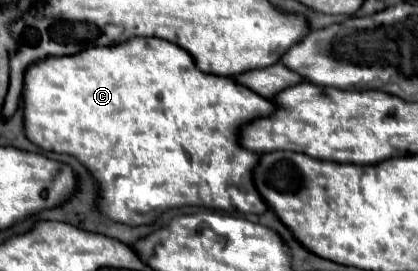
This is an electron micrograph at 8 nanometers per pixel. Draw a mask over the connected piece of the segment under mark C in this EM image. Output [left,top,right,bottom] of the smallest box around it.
[25,37,277,225]

